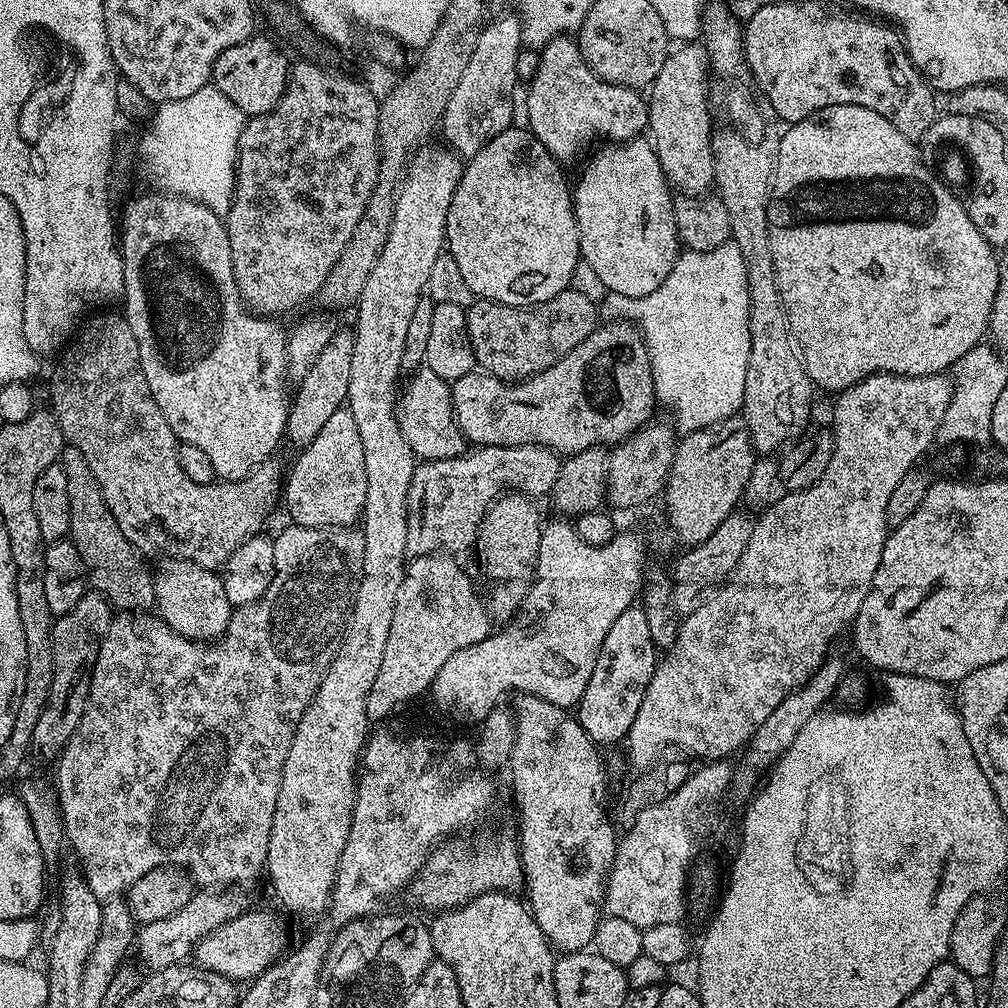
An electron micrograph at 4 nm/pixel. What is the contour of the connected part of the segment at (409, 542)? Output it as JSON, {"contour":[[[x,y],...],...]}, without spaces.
{"contour":[[[490,444],[472,451],[445,460],[426,460],[417,463],[414,478],[410,480],[408,495],[406,546],[409,557],[457,554],[456,552],[464,552],[467,548],[469,551],[476,543],[480,522],[488,505],[495,502],[499,496],[509,491],[522,492],[529,498],[547,497],[554,482],[558,482],[562,460],[551,448],[543,448],[537,444],[515,444],[512,448]]]}

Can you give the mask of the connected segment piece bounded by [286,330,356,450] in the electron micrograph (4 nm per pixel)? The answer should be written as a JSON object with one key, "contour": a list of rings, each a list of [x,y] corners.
{"contour":[[[337,330],[326,350],[318,354],[318,362],[299,379],[300,389],[295,389],[294,399],[288,409],[288,427],[286,429],[287,443],[292,443],[296,450],[303,450],[307,444],[318,438],[318,430],[326,426],[326,421],[335,412],[345,407],[348,391],[350,390],[350,370],[354,366],[355,335],[351,331]]]}

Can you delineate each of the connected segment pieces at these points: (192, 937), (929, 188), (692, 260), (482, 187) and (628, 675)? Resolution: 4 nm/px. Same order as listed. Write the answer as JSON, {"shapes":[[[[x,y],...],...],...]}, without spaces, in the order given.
{"shapes":[[[[200,890],[170,918],[162,918],[162,922],[150,922],[143,925],[136,933],[134,952],[140,955],[142,963],[148,970],[174,966],[185,963],[190,953],[195,949],[199,940],[206,938],[214,930],[218,930],[226,922],[230,922],[235,916],[242,915],[246,910],[243,904],[232,890]]],[[[826,106],[822,110],[810,114],[805,120],[800,120],[796,124],[788,124],[785,129],[784,137],[779,137],[778,140],[776,170],[772,178],[772,194],[768,198],[768,237],[770,238],[770,254],[774,258],[774,270],[778,278],[778,290],[782,294],[784,309],[792,327],[792,338],[796,341],[800,358],[804,361],[804,369],[808,371],[808,377],[812,379],[813,385],[817,389],[825,388],[826,391],[832,392],[831,394],[839,394],[857,384],[859,380],[865,380],[867,376],[875,376],[877,372],[888,372],[891,376],[939,376],[947,373],[973,346],[981,343],[989,331],[991,307],[994,306],[994,296],[998,291],[997,249],[989,244],[986,238],[982,238],[978,226],[974,226],[974,222],[970,218],[965,201],[959,200],[955,196],[957,193],[935,171],[932,173],[924,165],[924,160],[920,157],[919,150],[916,149],[919,147],[913,141],[908,140],[906,134],[902,134],[902,130],[894,130],[894,126],[890,126],[890,122],[886,122],[886,118],[882,118],[882,114],[874,114],[874,110],[866,110],[866,106]]],[[[726,243],[718,246],[709,252],[681,251],[676,257],[670,274],[666,274],[666,282],[654,290],[654,294],[646,294],[641,300],[638,298],[626,298],[622,294],[608,292],[602,303],[604,312],[609,321],[631,322],[638,326],[638,331],[644,341],[644,348],[648,351],[648,361],[652,367],[652,381],[656,391],[656,399],[661,405],[664,404],[676,415],[674,424],[681,433],[697,432],[700,428],[714,426],[718,422],[728,420],[731,416],[737,415],[744,407],[744,391],[746,390],[746,366],[750,362],[750,290],[746,286],[746,261],[742,258],[742,250],[734,243]]],[[[513,126],[506,129],[502,134],[498,134],[489,144],[482,146],[482,150],[478,150],[478,154],[474,154],[463,165],[460,181],[448,211],[446,250],[452,255],[454,262],[458,262],[466,286],[470,286],[472,293],[479,299],[509,304],[511,308],[531,308],[534,304],[541,304],[550,298],[554,298],[554,294],[562,294],[562,290],[566,290],[570,286],[571,276],[582,257],[576,216],[572,212],[572,188],[570,187],[570,180],[564,177],[564,172],[560,168],[563,168],[561,161],[555,160],[550,154],[550,150],[546,150],[546,146],[542,146],[542,142],[538,142],[536,135],[524,126],[521,128]]],[[[633,606],[618,614],[618,622],[610,626],[610,634],[606,634],[606,642],[602,642],[602,650],[598,650],[594,674],[590,674],[586,694],[582,694],[578,705],[579,722],[597,746],[616,744],[619,740],[621,743],[627,737],[657,663],[658,649],[651,640],[643,607]]]]}

